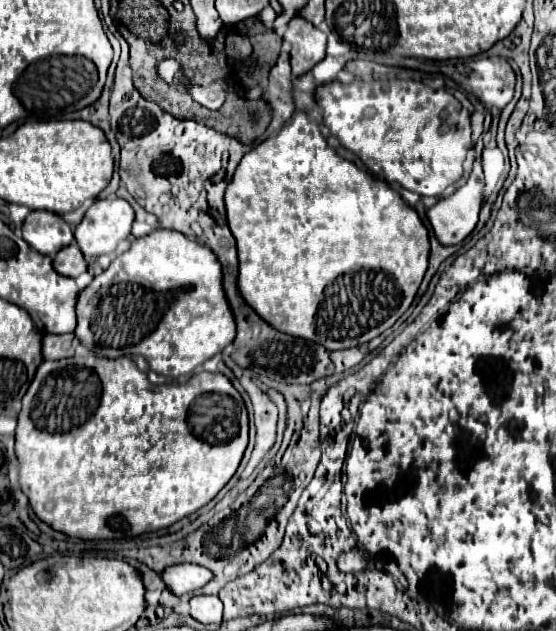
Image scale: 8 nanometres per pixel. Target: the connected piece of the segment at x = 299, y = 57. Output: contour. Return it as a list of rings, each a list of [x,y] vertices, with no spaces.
[[[302,17],[290,19],[284,41],[288,41],[292,47],[290,65],[294,77],[310,71],[326,55],[326,33]]]

